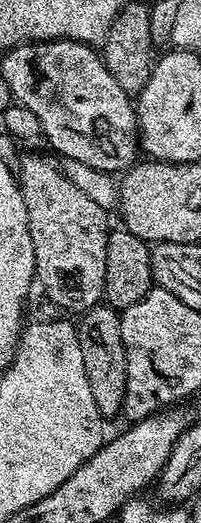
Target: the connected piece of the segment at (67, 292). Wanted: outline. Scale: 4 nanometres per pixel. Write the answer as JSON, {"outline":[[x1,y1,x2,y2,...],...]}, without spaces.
{"outline":[[24,153,17,171,19,191,23,193,25,208,29,216,29,236,33,240,35,253,35,276,38,285,43,285,47,298,63,310,86,312,100,305,105,295,105,248,107,247,108,211,97,206,89,196,77,188,77,184,67,180,54,161,46,162,35,154]]}

